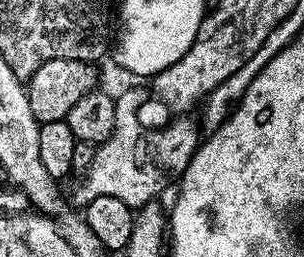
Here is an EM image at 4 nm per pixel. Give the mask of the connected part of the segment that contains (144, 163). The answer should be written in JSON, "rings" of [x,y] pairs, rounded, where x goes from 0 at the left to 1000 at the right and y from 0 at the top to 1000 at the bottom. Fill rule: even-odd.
{"rings":[[[424,342],[378,381],[378,482],[365,529],[332,564],[299,646],[243,716],[227,770],[237,798],[276,809],[316,767],[388,767],[441,817],[507,782],[569,700],[579,704],[628,607],[661,556],[655,490],[622,451],[582,451],[536,498],[484,498],[457,459],[457,428],[474,412],[480,358],[464,342]]]}

